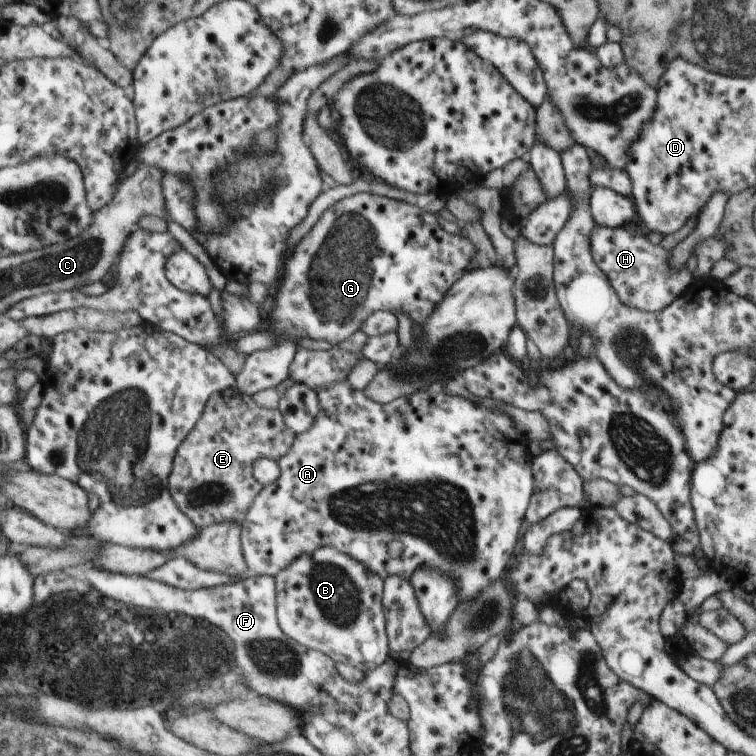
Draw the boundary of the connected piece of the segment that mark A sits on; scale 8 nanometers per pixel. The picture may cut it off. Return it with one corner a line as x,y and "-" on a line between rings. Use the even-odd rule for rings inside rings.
341,381
316,392
319,412
311,426
295,435
295,443
283,457
276,459
279,476
275,482
264,486
259,495
248,508
240,525
240,547
247,572
245,576
271,575
274,577
280,570
292,564
300,554
315,552
321,547
333,547
349,555
357,562
363,563
367,570
381,578
397,575
402,579
412,577
415,570
421,567
433,569
447,575
454,581
456,597
459,602
474,601
482,590
494,580
501,578
503,570
513,554
517,532
521,528
521,518
526,512
534,492
534,480
531,480
527,456
523,454
527,437
515,432
513,422
501,412
493,412
462,397
444,395
439,389
420,390
391,402
379,404
369,400
363,391
351,388
348,382

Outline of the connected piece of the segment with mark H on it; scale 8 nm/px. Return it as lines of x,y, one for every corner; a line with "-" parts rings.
597,224
589,235
590,253
596,265
605,274
609,284
616,292
618,299
629,308
645,311
648,313
659,312
675,298
679,297
688,286
693,286
694,270
683,267
673,271
669,266
669,252
659,245
652,245
645,236
641,236
639,230
629,231
621,227
602,227

